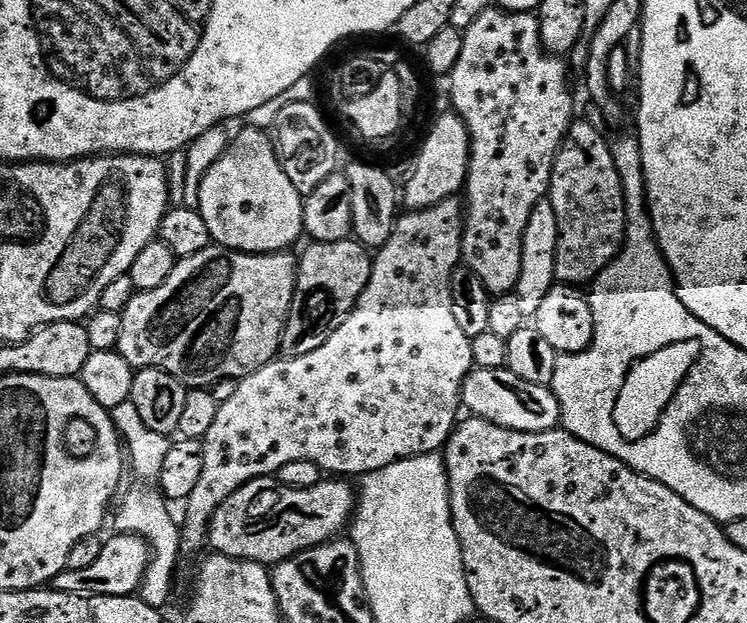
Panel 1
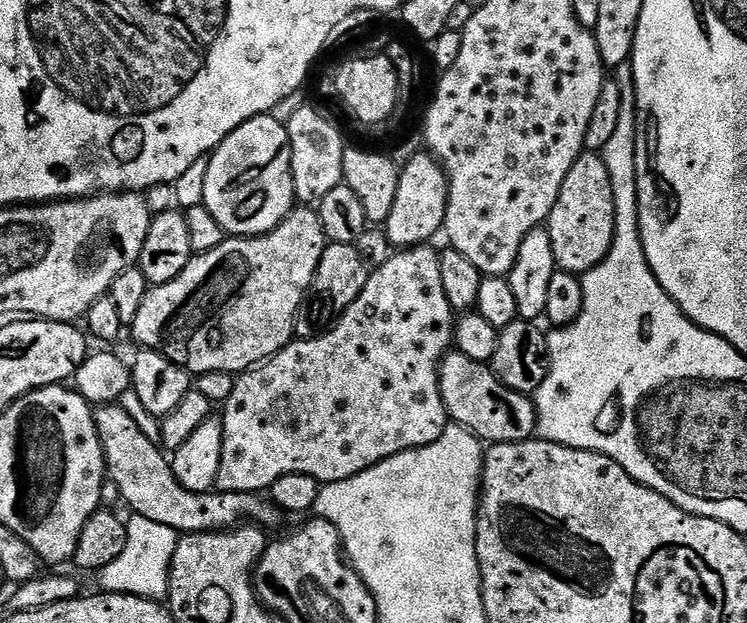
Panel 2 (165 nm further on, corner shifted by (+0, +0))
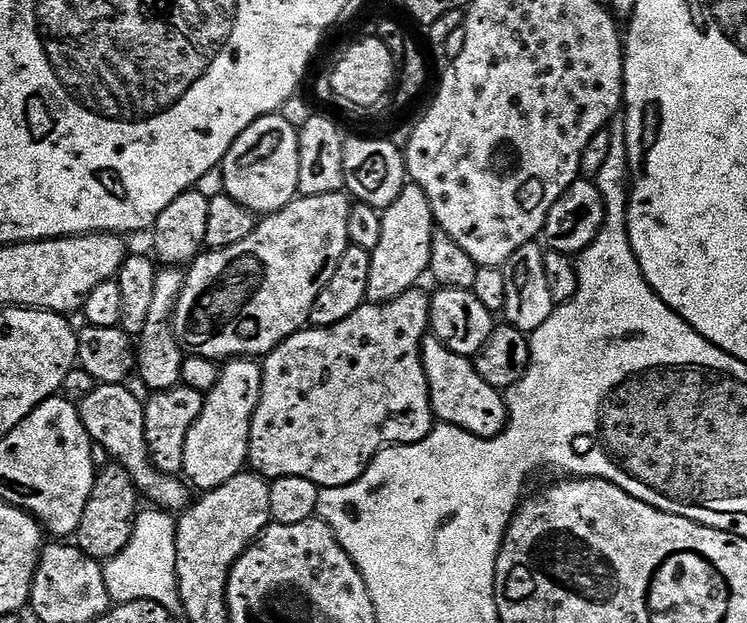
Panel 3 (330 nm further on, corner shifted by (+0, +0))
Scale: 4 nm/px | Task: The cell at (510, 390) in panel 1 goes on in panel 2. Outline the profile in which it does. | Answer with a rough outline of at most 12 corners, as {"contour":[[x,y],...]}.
{"contour":[[452,350],[440,364],[451,423],[493,444],[536,436],[531,395]]}

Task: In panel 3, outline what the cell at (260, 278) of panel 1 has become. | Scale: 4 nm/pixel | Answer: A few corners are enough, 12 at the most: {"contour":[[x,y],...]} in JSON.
{"contour":[[344,192],[300,196],[187,269],[185,353],[263,358],[350,243]]}

